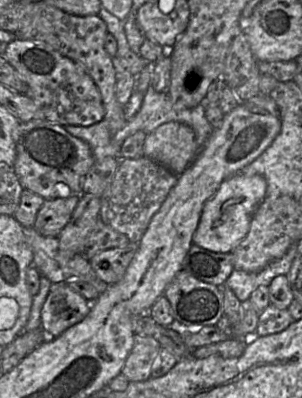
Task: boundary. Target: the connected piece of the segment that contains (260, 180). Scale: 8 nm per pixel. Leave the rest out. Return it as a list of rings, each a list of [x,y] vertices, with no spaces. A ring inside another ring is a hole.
[[[237,173],[224,180],[215,195],[204,204],[192,242],[216,253],[232,253],[246,237],[258,206],[266,198],[267,182],[261,175]]]

